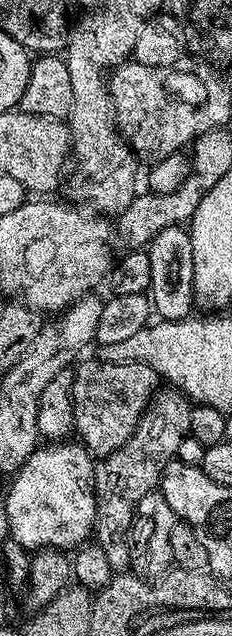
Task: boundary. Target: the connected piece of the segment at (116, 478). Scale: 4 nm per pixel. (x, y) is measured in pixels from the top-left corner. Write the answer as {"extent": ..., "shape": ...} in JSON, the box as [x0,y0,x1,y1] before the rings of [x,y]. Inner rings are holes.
{"extent":[94,389,192,549],"shape":[[[160,389],[151,396],[135,432],[125,443],[108,455],[102,456],[95,464],[95,529],[94,542],[104,549],[119,547],[129,539],[135,506],[145,493],[156,490],[165,465],[175,458],[177,445],[191,429],[192,400],[179,389]]]}

